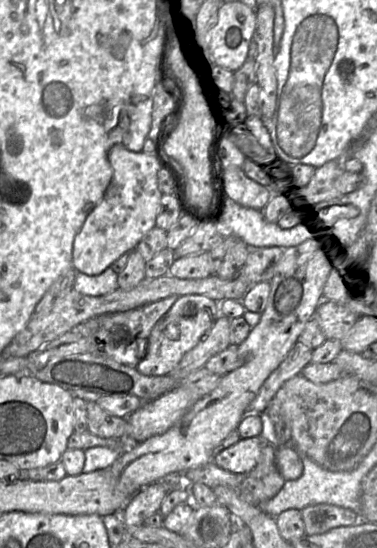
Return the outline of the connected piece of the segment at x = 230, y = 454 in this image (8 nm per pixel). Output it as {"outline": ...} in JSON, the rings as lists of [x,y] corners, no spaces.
{"outline":[[[261,437],[245,438],[214,455],[213,462],[232,473],[247,473],[259,462],[263,445]]]}

